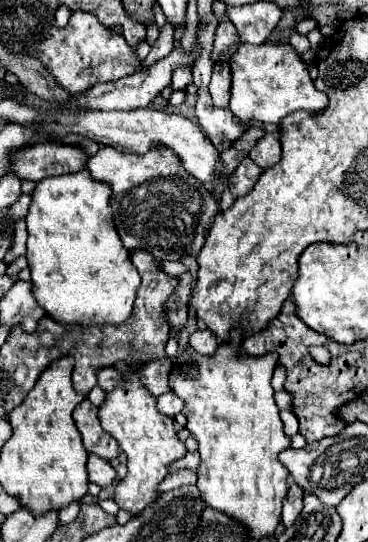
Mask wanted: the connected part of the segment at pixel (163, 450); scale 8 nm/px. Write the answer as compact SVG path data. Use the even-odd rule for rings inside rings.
M128 362L128 370L122 374L120 384L116 384L116 388L106 394L106 400L98 408L98 420L102 422L102 428L118 440L120 450L128 456L128 474L118 482L114 500L120 508L126 508L134 516L156 500L156 486L168 474L166 464L186 454L184 444L176 436L174 420L158 412L156 398L142 384L142 368L142 362Z

